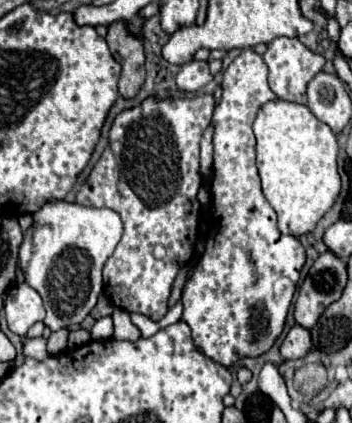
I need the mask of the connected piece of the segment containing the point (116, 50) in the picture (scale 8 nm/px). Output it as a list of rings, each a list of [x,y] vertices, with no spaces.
[[[117,21],[109,25],[107,45],[121,65],[121,79],[119,79],[119,93],[125,99],[133,99],[145,81],[145,53],[143,43],[127,33],[127,25]]]

